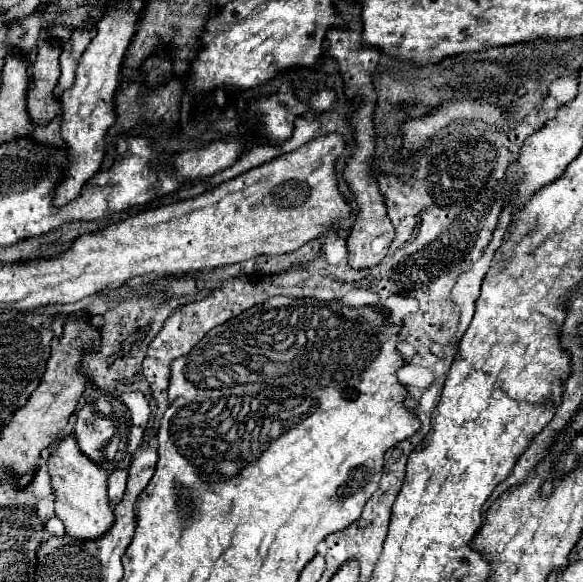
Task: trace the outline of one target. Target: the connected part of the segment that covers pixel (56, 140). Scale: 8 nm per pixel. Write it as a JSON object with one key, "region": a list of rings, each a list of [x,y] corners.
{"region":[[[55,118],[51,122],[47,122],[45,126],[35,126],[35,130],[31,132],[33,140],[35,142],[43,142],[43,144],[49,144],[49,146],[63,146],[63,138],[59,134],[59,126],[61,126],[61,120]]]}

